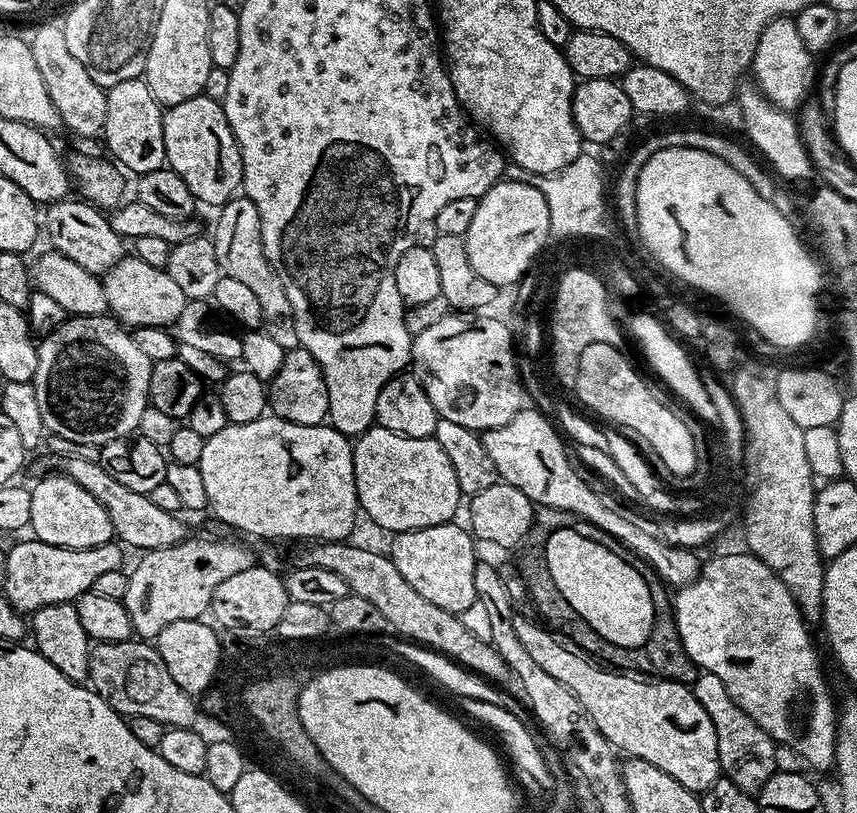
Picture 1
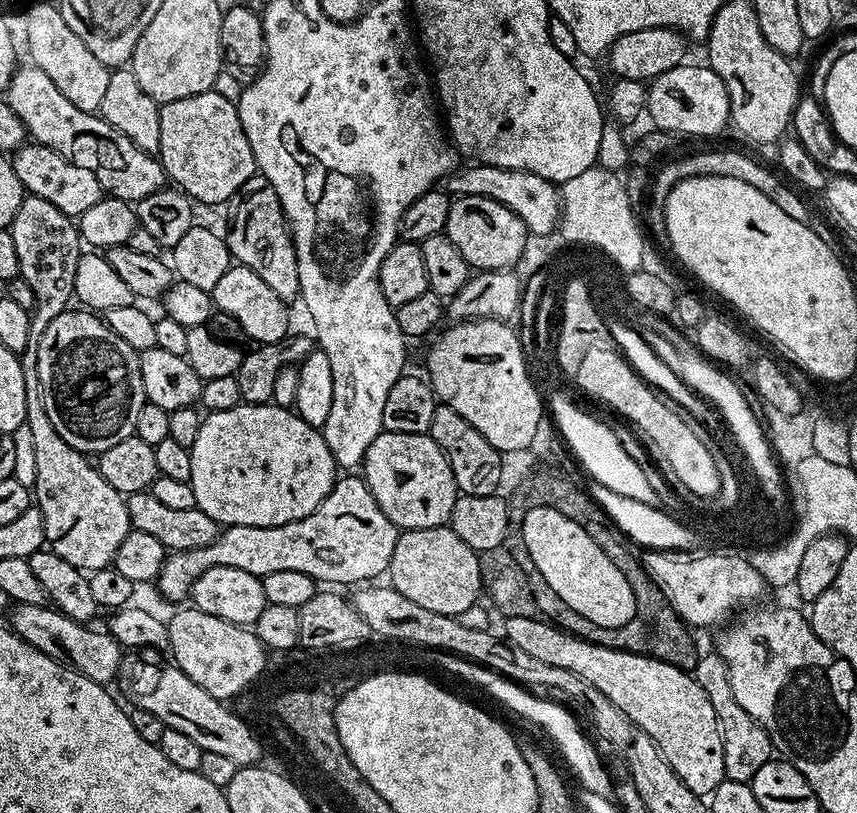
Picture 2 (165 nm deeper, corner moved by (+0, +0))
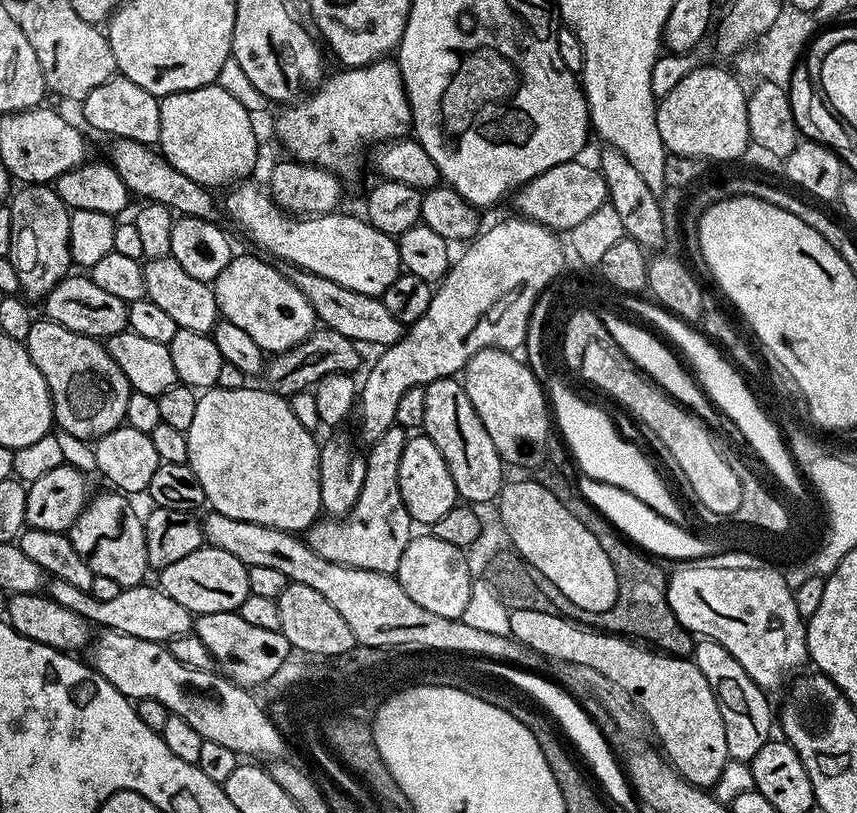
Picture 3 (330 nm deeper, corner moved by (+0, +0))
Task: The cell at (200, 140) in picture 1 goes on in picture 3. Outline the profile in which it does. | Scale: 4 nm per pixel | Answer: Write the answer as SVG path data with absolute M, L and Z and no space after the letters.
M207 84L194 90L175 92L160 100L160 131L159 151L174 170L186 174L186 178L194 178L203 188L217 190L223 184L235 185L243 181L256 168L256 159L260 156L260 144L256 141L256 128L252 125L253 113L247 112L242 102L236 101L231 94L226 94L220 85Z

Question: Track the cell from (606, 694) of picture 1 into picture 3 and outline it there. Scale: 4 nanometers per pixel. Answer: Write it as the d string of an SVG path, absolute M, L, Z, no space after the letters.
M511 610L510 611L510 630L512 631L512 639L518 644L525 644L527 648L534 651L543 658L548 660L561 660L564 664L577 664L580 670L589 672L600 672L609 680L611 684L615 684L617 688L621 688L624 693L631 696L637 709L646 719L652 723L652 728L656 731L656 736L660 739L659 747L662 749L663 755L666 757L669 765L675 768L684 779L696 785L697 788L705 790L711 789L722 774L722 770L730 762L728 751L726 750L726 726L722 726L722 714L718 710L718 702L714 690L710 690L710 682L706 682L706 678L702 674L702 670L698 670L698 666L691 659L681 658L678 656L670 656L661 654L656 650L649 650L647 647L641 646L639 643L633 642L631 639L625 638L619 634L609 634L603 630L597 630L587 624L577 622L575 620L567 620L565 616L555 616L554 614L545 614L539 610Z

